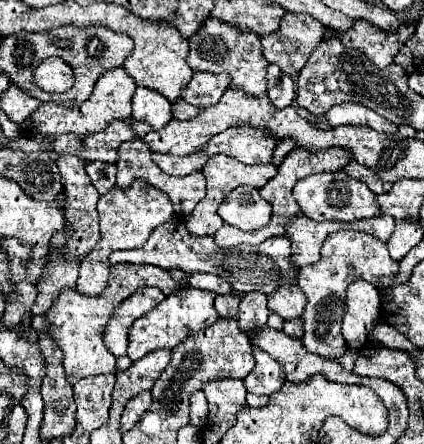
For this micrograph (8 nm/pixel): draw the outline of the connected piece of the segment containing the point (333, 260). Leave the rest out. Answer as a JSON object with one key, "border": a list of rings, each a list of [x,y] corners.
{"border":[[[360,231],[334,233],[324,241],[322,259],[314,265],[306,265],[298,271],[298,287],[304,291],[308,303],[302,313],[304,337],[302,343],[310,353],[318,353],[326,359],[338,359],[346,353],[346,341],[340,333],[344,307],[346,307],[346,287],[352,281],[368,281],[376,289],[386,289],[398,275],[398,261],[388,255],[386,243],[378,241]]]}

